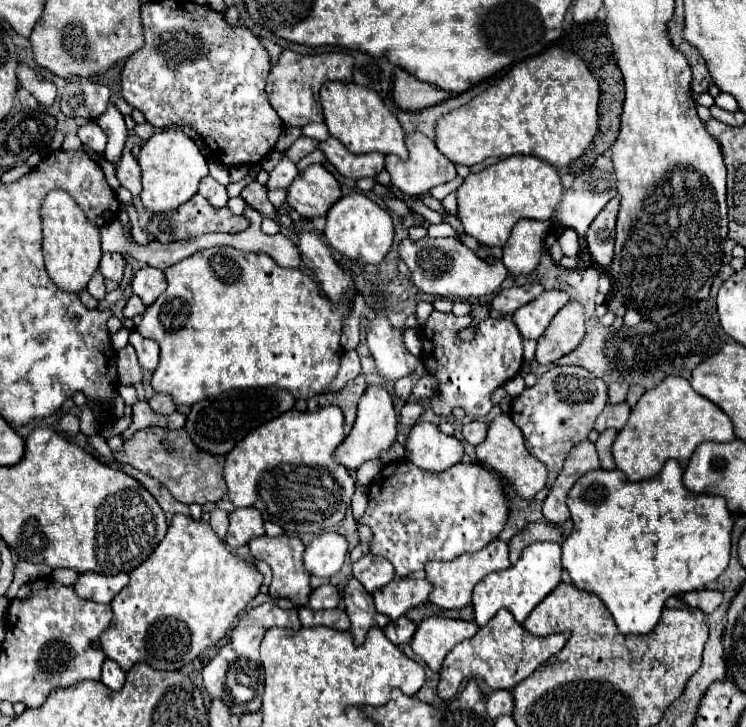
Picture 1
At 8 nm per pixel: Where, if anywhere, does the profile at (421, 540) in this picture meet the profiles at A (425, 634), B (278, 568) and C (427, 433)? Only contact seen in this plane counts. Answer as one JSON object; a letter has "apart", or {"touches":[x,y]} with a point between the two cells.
{"A":"apart","B":"apart","C":{"touches":[427,470]}}

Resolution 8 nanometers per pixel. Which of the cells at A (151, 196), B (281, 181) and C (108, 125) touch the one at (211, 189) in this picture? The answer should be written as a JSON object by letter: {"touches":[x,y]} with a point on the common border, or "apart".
{"A":{"touches":[200,181]},"B":"apart","C":"apart"}

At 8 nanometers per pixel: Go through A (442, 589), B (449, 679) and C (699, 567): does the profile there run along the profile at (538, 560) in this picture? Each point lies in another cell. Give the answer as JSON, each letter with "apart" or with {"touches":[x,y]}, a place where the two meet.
{"A":{"touches":[484,577]},"B":{"touches":[500,609]},"C":{"touches":[560,556]}}

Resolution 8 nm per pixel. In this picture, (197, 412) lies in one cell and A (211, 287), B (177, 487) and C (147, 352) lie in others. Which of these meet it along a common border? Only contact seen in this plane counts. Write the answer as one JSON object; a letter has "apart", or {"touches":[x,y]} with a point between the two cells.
{"A":{"touches":[248,388]},"B":{"touches":[199,446]},"C":"apart"}

